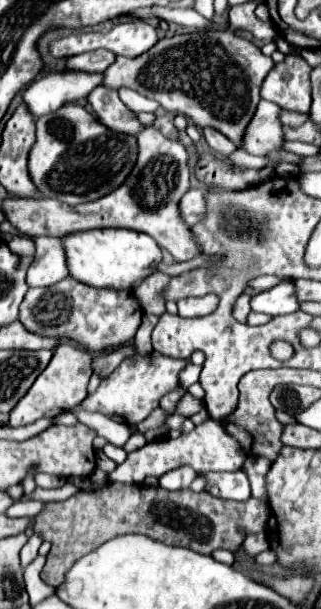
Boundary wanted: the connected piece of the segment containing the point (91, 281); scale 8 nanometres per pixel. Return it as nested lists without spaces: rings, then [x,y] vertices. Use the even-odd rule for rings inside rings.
[[[87,229],[63,239],[69,275],[93,287],[131,289],[137,279],[149,277],[161,263],[161,249],[153,237],[131,229]]]

